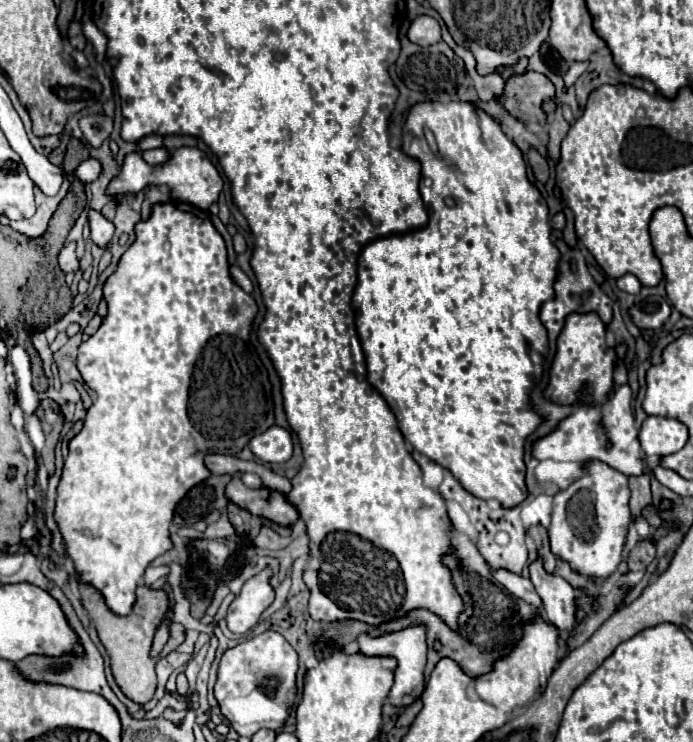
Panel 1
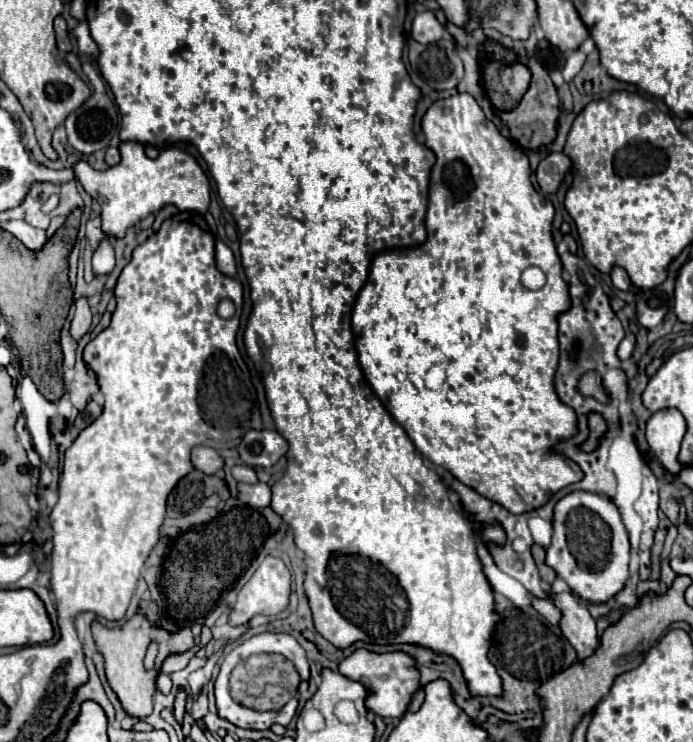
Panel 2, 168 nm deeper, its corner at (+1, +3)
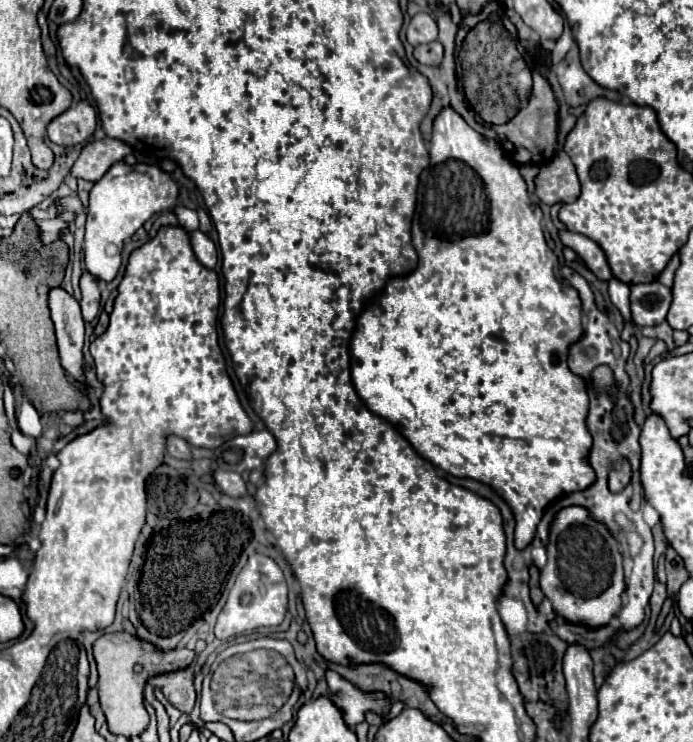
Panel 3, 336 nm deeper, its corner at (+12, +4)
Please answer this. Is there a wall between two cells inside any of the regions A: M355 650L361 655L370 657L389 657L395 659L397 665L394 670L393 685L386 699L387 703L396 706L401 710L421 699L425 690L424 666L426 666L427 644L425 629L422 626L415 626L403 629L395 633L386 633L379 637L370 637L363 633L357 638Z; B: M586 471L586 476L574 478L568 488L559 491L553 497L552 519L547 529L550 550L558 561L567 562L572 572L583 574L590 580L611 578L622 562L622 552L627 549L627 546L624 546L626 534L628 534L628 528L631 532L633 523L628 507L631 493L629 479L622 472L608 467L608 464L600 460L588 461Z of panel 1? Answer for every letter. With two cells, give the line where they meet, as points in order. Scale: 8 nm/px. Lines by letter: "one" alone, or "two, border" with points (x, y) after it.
A: one
B: one

